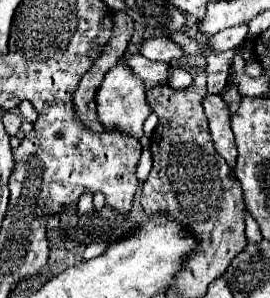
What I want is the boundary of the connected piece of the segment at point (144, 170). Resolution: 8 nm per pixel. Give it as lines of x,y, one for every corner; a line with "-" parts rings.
143,149
143,153
141,153
141,161
139,161
139,165
137,165
137,179
139,181
147,181
147,173
151,171
151,151
149,149

